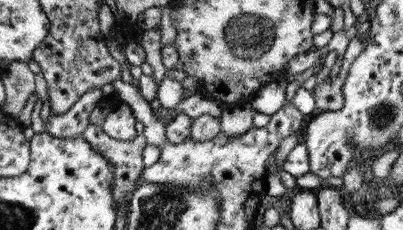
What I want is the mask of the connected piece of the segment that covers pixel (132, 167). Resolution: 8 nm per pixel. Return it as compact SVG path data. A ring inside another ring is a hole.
M88 124L82 137L95 152L100 152L113 167L113 197L117 211L125 204L125 197L141 183L143 148L148 142L145 135L137 135L133 140L115 140L106 135L99 126Z

